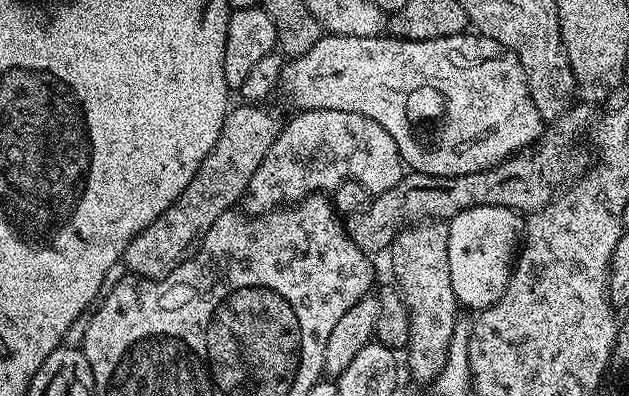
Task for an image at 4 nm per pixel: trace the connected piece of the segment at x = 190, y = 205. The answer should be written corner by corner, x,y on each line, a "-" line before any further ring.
240,103
240,108
232,107
221,126
217,146
209,150
205,162
193,174
193,182
181,190
181,198
157,218
157,222
144,230
123,252
122,262
127,265
130,275
144,280
161,280
179,264
184,264
196,252
205,238
209,226
221,218
221,214
232,211
247,194
247,187
257,174
257,166
269,154
273,142
277,142
281,120
267,106

